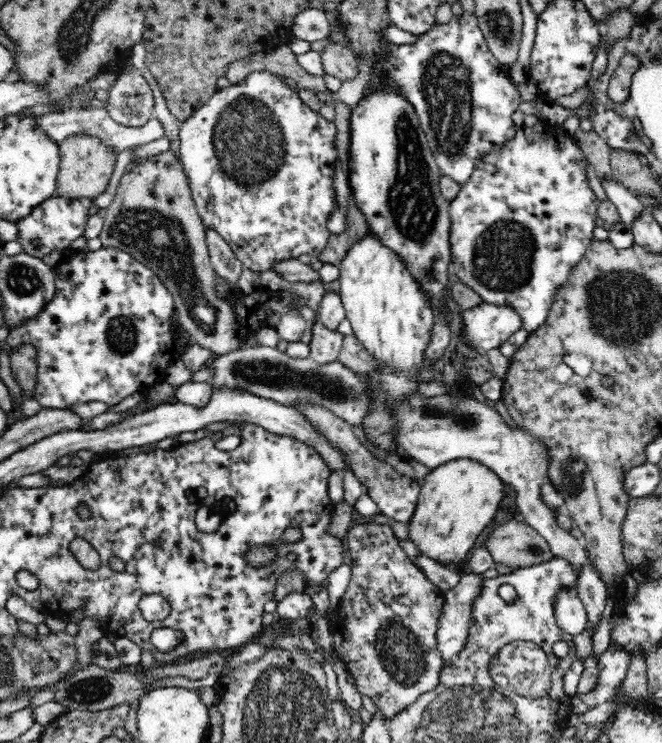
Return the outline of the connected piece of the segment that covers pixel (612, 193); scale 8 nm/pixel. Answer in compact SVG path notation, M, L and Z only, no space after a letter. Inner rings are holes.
M615 177L604 178L602 186L608 200L618 209L621 220L629 226L644 212L644 205L633 191L622 186Z

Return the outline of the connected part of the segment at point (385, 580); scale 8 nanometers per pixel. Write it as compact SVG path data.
M357 519L344 539L350 551L352 578L329 628L334 636L333 650L354 677L360 694L372 698L386 719L392 719L420 694L434 690L442 668L448 662L440 657L436 634L444 608L445 592L434 586L426 574L400 548L399 539L389 524L373 524Z

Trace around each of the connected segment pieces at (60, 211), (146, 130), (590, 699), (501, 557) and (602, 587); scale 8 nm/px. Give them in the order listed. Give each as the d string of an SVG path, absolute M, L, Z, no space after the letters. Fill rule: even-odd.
M55 193L52 198L44 200L42 204L38 204L26 218L20 218L15 223L18 227L18 241L22 245L22 252L28 253L33 257L41 258L46 256L53 250L60 252L70 251L70 242L74 242L76 238L84 232L86 221L88 220L88 205L82 203L75 198L64 198ZM41 240L43 242L42 250L36 249L32 242Z
M103 108L97 109L70 109L67 111L56 111L55 113L45 113L37 118L37 126L43 130L54 142L60 143L62 140L76 134L87 134L99 138L110 150L114 150L116 155L119 155L128 148L136 148L162 138L164 127L157 118L150 118L144 126L140 128L132 128L130 126L122 126L110 117L110 113Z
M610 644L608 650L599 656L596 687L587 694L578 694L589 709L596 708L612 698L616 686L626 678L630 654L620 645Z
M518 520L498 526L482 547L492 555L494 563L514 570L540 565L554 557L548 542L534 528Z
M588 557L586 564L580 570L576 587L577 594L582 599L586 613L588 613L586 630L593 632L593 635L597 631L609 591L607 585L601 580L600 574L595 571L593 561Z

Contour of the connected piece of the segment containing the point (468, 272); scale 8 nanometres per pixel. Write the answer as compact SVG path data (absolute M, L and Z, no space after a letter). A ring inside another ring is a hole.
M544 120L537 124L526 128L517 128L516 134L511 141L505 142L502 146L494 148L490 154L482 156L482 160L478 162L478 166L471 174L471 177L461 184L458 194L449 203L449 215L451 216L451 229L449 234L449 243L451 250L450 268L454 270L454 274L466 286L469 286L474 292L482 298L483 303L489 303L496 306L512 307L519 315L523 324L523 329L530 333L538 330L548 318L548 312L555 302L555 297L559 294L558 288L566 284L570 270L584 258L586 250L594 240L594 228L596 228L596 218L598 206L601 202L596 197L594 190L590 187L588 181L587 159L582 153L581 148L577 145L574 138L568 136L568 132L558 132L558 136L554 140L546 140L546 134L538 134L534 130L544 130Z

